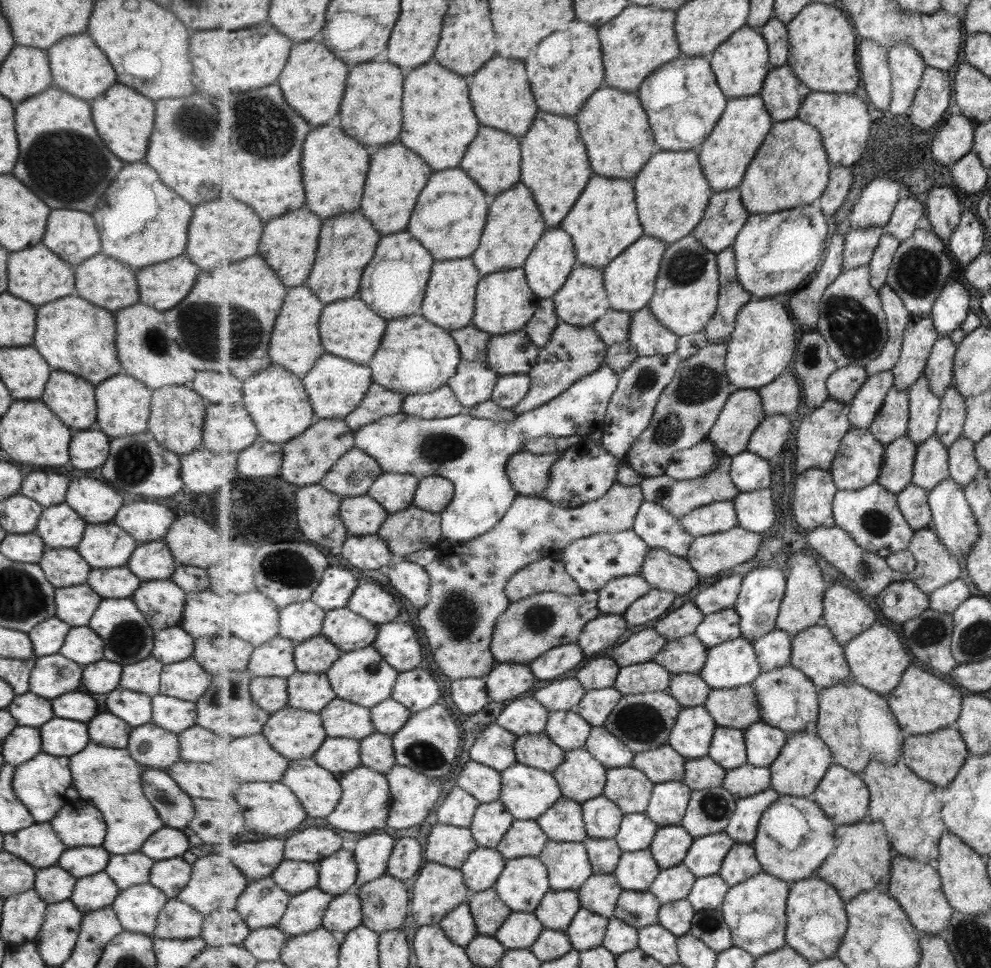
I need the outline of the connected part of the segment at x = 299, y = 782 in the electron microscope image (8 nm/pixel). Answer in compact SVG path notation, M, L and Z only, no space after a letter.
M314 758L291 760L282 780L315 818L328 818L342 799L339 776L329 772Z

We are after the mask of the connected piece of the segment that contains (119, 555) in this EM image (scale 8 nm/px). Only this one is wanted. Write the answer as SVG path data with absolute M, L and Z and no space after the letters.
M86 523L83 536L75 548L79 557L87 563L89 569L126 567L131 552L137 547L135 540L122 528L111 523L89 524Z

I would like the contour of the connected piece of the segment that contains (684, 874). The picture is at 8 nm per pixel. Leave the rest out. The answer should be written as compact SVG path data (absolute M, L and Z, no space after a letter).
M683 862L673 868L661 870L649 891L655 893L663 905L669 904L687 899L692 893L696 879L695 873Z

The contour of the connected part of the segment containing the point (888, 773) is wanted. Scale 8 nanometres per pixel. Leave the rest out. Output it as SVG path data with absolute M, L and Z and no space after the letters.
M883 759L872 760L861 777L870 788L871 816L868 819L886 824L893 850L903 856L919 858L921 862L935 860L942 834L946 830L945 823L941 820L945 787L923 780L904 762L887 764Z

